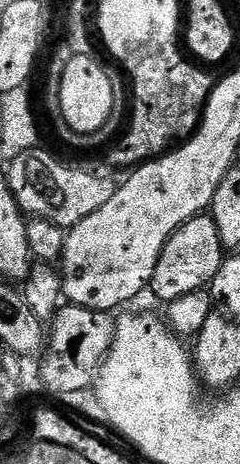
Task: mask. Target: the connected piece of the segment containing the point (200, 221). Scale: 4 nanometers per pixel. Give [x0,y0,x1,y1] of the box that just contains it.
[149,215,224,302]

